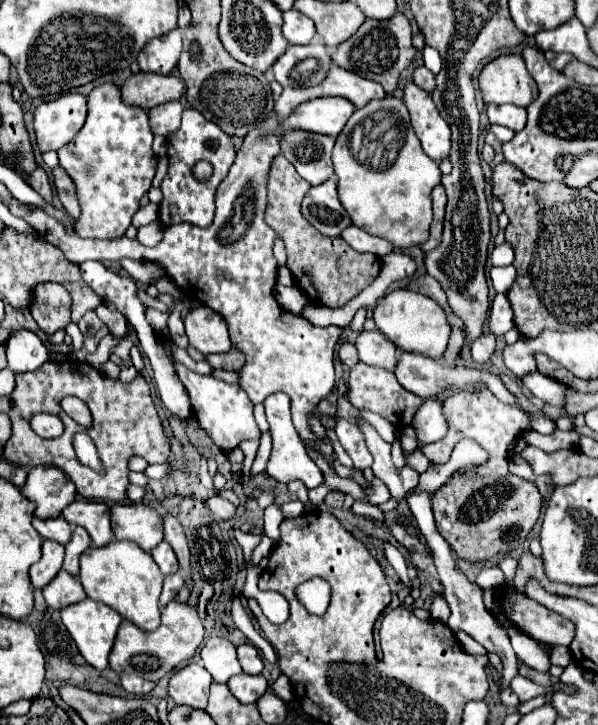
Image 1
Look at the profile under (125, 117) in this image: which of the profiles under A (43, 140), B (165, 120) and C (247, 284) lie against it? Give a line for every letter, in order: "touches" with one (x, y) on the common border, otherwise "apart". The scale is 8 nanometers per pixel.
A: touches (81, 127)
B: touches (148, 123)
C: touches (95, 237)

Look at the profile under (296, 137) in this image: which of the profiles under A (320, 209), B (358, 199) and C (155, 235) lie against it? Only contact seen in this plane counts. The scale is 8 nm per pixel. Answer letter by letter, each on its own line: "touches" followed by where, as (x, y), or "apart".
A: touches (323, 181)
B: touches (331, 156)
C: apart

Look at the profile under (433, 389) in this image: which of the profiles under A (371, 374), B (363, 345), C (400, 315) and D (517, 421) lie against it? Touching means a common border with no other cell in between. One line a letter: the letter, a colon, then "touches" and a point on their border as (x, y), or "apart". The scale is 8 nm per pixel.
A: touches (404, 387)
B: touches (397, 361)
C: touches (421, 354)
D: touches (498, 398)

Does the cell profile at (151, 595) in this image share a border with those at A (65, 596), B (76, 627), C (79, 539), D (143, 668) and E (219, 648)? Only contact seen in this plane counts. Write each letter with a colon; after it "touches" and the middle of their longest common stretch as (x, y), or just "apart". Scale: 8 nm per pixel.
A: touches (82, 586)
B: touches (106, 605)
C: touches (79, 558)
D: touches (140, 627)
E: apart

